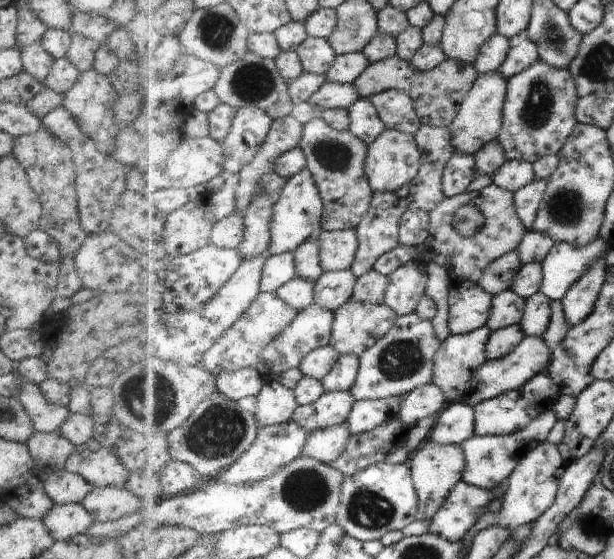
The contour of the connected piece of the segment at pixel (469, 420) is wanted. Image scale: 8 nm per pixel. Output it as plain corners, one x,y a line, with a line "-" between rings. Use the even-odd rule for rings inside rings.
449,404
429,435
432,443
463,446
477,435
477,410
470,404

